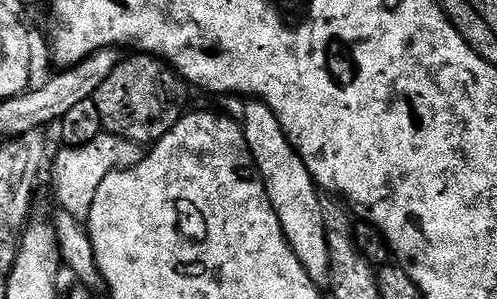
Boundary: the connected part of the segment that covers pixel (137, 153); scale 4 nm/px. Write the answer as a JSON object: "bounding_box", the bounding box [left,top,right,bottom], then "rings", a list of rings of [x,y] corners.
{"bounding_box":[53,131,143,223],"rings":[[[104,131],[83,147],[65,147],[60,151],[62,153],[53,161],[53,185],[57,191],[57,201],[64,212],[82,223],[88,222],[89,208],[95,199],[95,191],[99,191],[99,183],[103,183],[103,179],[117,169],[135,167],[143,156],[142,146]]]}

